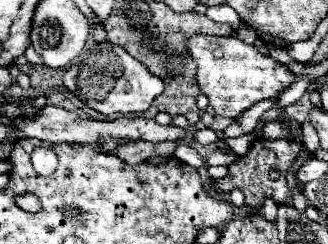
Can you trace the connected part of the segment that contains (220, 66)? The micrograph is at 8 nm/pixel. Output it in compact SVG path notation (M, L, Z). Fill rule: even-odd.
M194 34L188 38L188 50L198 66L196 82L200 86L200 92L208 96L210 106L218 116L236 118L252 104L276 96L294 82L294 74L280 62L266 54L260 54L254 46L238 40L236 36Z

